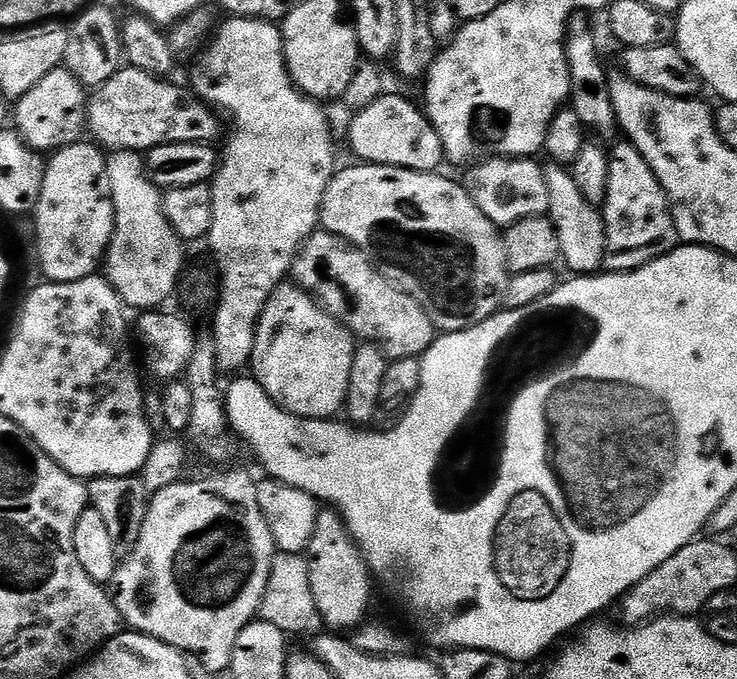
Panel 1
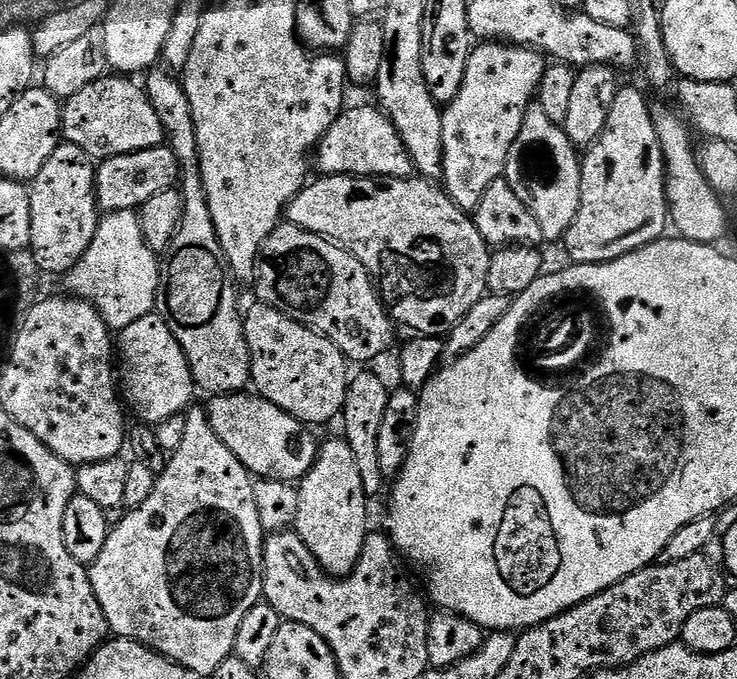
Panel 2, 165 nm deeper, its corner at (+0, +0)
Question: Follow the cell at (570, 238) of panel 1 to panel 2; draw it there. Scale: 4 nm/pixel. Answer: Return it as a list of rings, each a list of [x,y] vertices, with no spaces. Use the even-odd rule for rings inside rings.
[[[538,106],[528,109],[528,119],[512,147],[512,155],[504,168],[508,185],[528,201],[528,208],[538,218],[545,241],[563,241],[570,230],[582,202],[582,160],[578,149],[566,138],[563,127],[550,118]]]

